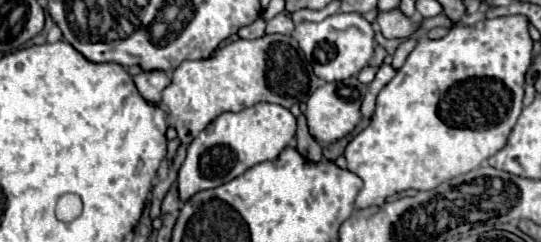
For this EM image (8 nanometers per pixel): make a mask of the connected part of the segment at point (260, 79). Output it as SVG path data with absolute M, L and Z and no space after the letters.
M264 34L262 38L230 42L216 48L208 58L184 60L172 70L170 84L162 90L162 106L168 112L168 124L176 128L178 138L188 146L216 116L238 112L258 102L274 102L284 108L304 104L318 88L318 78L310 70L298 42L284 34Z

